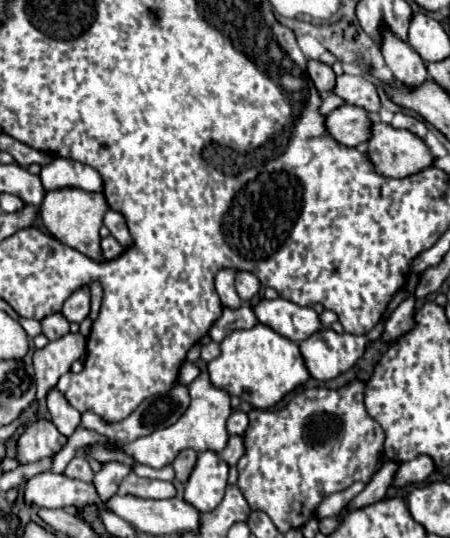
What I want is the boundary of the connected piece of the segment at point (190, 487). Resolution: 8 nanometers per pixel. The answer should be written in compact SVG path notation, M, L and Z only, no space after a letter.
M213 450L199 452L197 464L185 482L185 500L199 512L211 512L219 506L227 486L229 466Z

